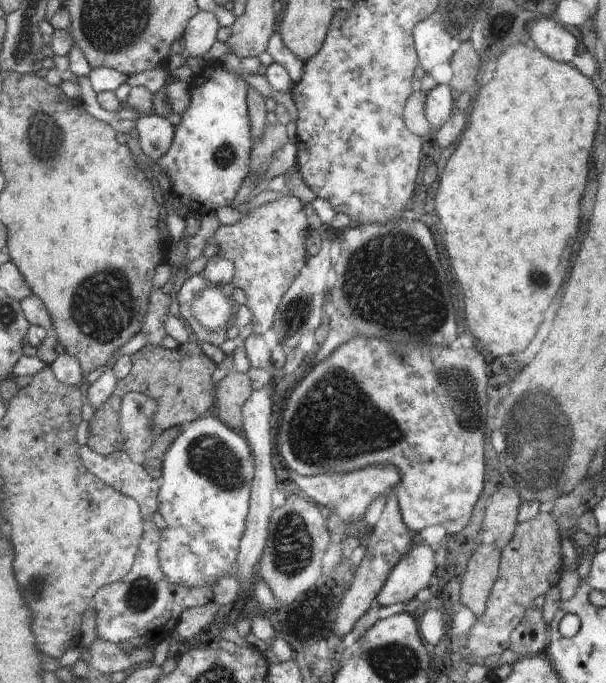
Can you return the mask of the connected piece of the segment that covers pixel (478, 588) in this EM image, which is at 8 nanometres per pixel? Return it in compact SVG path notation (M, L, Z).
M481 544L468 559L461 583L460 602L482 616L488 595L496 582L501 550L494 544Z

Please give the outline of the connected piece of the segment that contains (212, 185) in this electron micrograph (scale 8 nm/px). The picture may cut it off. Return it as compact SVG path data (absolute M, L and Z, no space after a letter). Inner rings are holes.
M206 63L200 72L191 75L188 106L181 114L180 123L174 126L174 138L170 148L156 162L160 170L170 180L170 194L179 198L180 201L190 202L194 211L204 208L204 210L207 210L206 213L216 211L216 208L220 208L220 206L232 206L232 202L238 194L238 189L251 170L249 158L253 148L247 109L249 84L238 73L227 70L224 66L212 68L208 72L210 76L200 80L208 66L209 63Z

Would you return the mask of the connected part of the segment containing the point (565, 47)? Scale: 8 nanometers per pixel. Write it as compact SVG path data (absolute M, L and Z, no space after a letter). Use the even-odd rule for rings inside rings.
M538 18L534 26L530 26L530 38L535 47L546 56L560 62L570 62L576 54L576 38L574 32L564 27L556 18Z

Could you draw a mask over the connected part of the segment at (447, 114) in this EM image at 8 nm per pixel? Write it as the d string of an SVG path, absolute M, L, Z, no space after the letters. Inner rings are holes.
M436 85L429 90L425 100L425 115L433 130L439 129L454 113L455 102L452 99L452 88L447 85Z

